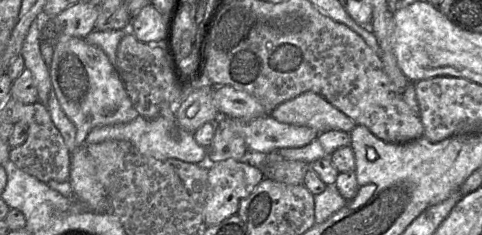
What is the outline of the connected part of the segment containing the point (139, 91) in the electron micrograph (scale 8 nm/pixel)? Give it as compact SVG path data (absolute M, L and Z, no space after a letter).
M128 30L117 48L116 70L138 115L147 119L153 119L159 116L161 104L165 102L175 106L176 110L176 106L180 104L193 89L190 77L186 76L181 70L176 60L174 50L168 41L162 41L158 44L144 43L139 41L131 32L128 32Z

